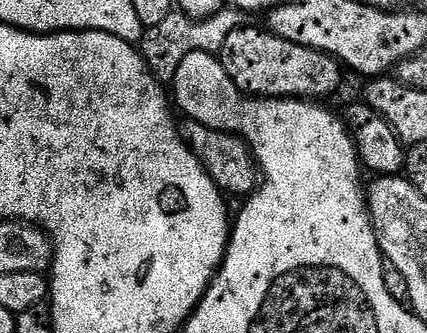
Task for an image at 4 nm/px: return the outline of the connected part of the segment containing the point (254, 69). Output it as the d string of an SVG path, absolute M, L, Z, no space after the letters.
M241 27L224 40L220 60L224 71L228 71L232 83L236 83L236 87L241 93L245 93L254 99L273 99L276 97L326 99L322 97L332 96L341 87L344 69L333 57L321 53L318 49L309 49L303 45L292 43L288 39L280 39L265 28L262 29Z

